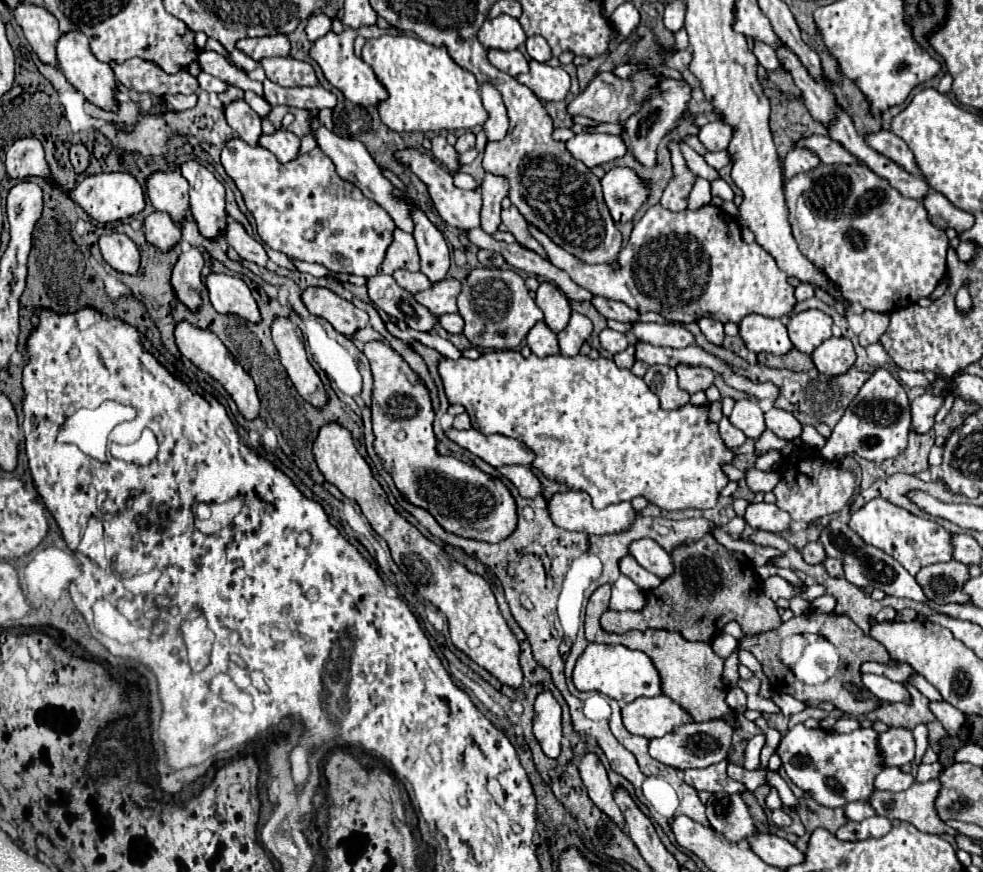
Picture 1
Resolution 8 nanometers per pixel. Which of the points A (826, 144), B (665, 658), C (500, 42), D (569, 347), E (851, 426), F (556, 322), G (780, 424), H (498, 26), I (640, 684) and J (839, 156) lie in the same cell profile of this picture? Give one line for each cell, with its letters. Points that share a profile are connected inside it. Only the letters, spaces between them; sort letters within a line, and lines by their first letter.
A J
B
C H
D
E
F
G
I

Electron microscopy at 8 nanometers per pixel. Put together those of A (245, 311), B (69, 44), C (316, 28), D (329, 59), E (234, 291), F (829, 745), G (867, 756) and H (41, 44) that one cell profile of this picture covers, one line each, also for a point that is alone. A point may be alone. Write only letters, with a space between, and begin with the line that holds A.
A E
B
C
D
F G
H

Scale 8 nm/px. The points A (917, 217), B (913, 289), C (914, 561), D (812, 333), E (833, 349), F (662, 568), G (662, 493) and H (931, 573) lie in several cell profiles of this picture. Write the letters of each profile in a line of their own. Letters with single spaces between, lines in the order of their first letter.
A B
C
D
E
F
G
H

